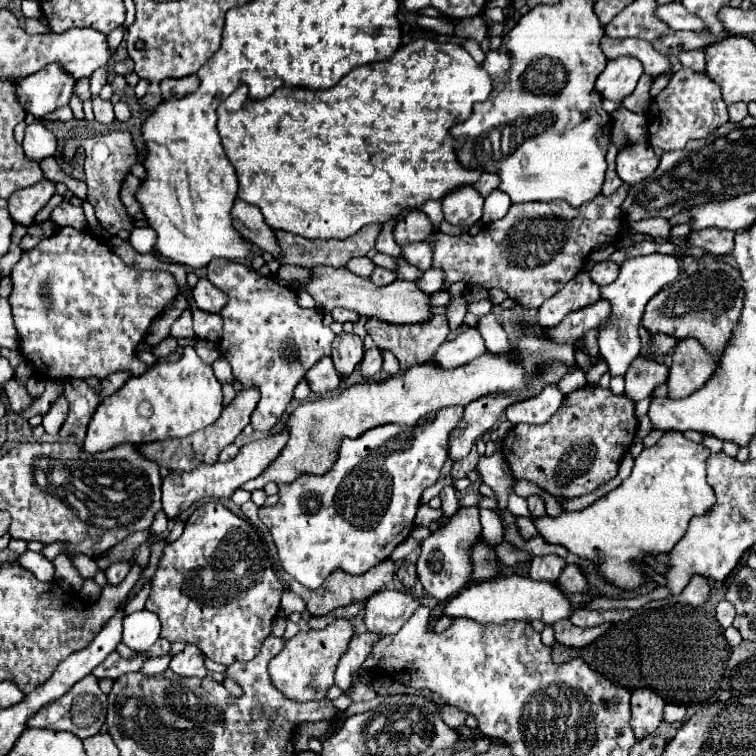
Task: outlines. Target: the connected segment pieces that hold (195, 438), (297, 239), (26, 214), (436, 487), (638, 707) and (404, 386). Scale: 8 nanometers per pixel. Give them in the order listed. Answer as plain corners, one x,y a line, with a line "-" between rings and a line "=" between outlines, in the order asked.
248,388
248,390
240,390
236,394
236,398
232,400
232,404
228,404
224,410
222,410
222,416
216,420
216,424
200,430
200,432
194,432
186,438
174,438
174,440
162,440
162,442
150,442
150,444
142,444
138,446
138,452
156,462
158,466
164,466
172,472
176,470
184,470
184,472
190,472
192,468
196,468
196,464
214,464
218,460
218,452
224,450
228,444
234,442
234,438
250,424
250,414
254,412
256,404
258,404
258,396
260,392
256,388
=
368,224
364,226
358,234
346,238
346,240
308,240
290,232
276,232
276,238
284,250
282,262
284,264
296,264
296,266
304,266
304,268
316,268
316,266
332,266
332,268
344,268
346,262
354,256
366,256
368,250
374,248
374,242
380,234
380,224
=
42,180
34,186
14,192
8,198
8,212
10,212
12,220
16,224
30,226
34,222
36,212
48,204
52,194
54,194
54,182
50,182
50,180
=
446,476
446,480
438,480
434,485
424,490
421,496
421,504
428,504
428,502
435,496
438,496
441,490
452,484
452,476
=
640,688
640,690
632,692
630,704
632,704
630,726
632,726
636,740
642,740
642,738
654,734
662,722
666,702
660,700
660,696
656,692
=
522,332
518,336
520,350
510,356
484,354
464,366
442,370
430,362
416,364
406,372
400,372
384,382
362,382
342,390
336,396
320,398
314,402
302,402
288,418
286,430
290,434
286,446
278,458
254,480
248,480
242,488
248,492
262,490
268,482
290,484
300,478
300,474
326,474
336,462
340,440
362,436
366,430
382,424
406,424
414,426
418,418
438,412
448,406
466,406
492,392
520,392
526,386
524,376
534,374
544,362
560,360
564,364
574,364
574,346
550,342
544,334

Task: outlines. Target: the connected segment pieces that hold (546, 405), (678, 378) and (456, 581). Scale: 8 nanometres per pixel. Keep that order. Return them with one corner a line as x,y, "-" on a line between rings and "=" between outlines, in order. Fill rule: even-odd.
546,386
538,396
516,402
506,408
506,420
510,420
512,426
516,424
544,424
560,406
562,402
562,392
558,386
=
684,338
674,348
674,362
668,376
668,398
684,398
700,390
716,372
712,356
696,340
=
460,508
446,526
442,526
440,530
432,532
430,538
426,538
420,546
420,558
416,562
418,568
418,578
424,586
424,590
434,596
438,602
448,602
452,596
460,594
468,580
470,580
470,548
472,544
476,544
476,540
480,538
482,526
480,526
480,516
478,516
478,508

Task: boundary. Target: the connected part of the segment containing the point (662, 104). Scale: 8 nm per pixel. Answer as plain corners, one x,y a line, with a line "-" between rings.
680,68
670,74
668,86
654,98
648,112
648,136
650,144
662,150
678,150
684,148
688,140
696,140
708,136
716,128
728,122
726,104
720,96
720,86
704,72
696,72
690,68

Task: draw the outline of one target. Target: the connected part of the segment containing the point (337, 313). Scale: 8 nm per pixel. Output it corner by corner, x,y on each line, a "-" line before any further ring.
334,308
332,316
334,316
334,322
340,322
340,324
344,324
344,322
352,322
354,324
360,318
359,314
354,314
354,312
346,310
346,308

